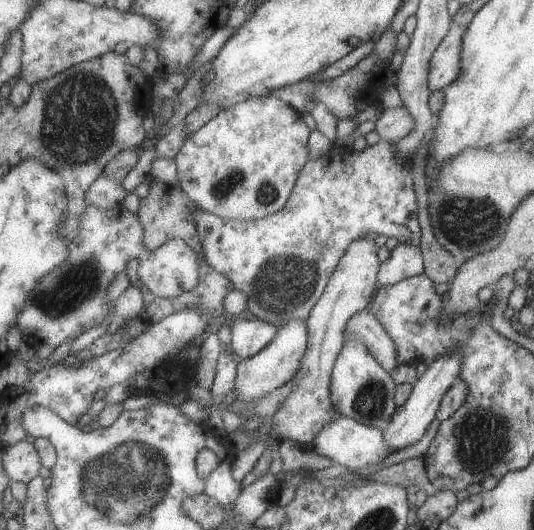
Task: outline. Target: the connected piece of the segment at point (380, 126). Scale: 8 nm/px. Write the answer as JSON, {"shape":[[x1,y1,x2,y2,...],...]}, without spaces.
{"shape":[[400,106,398,108,380,108,381,114,374,122,374,130,380,136,380,139,386,142,395,143,412,132,414,128,414,120,412,116,406,112,406,108]]}

